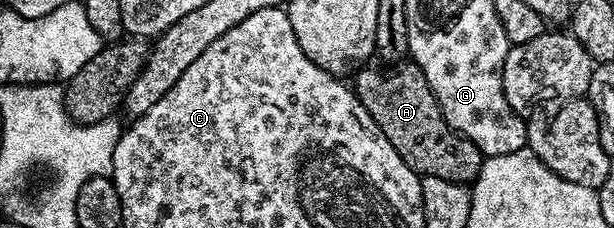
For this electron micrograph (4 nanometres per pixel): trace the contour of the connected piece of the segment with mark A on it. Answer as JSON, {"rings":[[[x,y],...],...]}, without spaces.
{"rings":[[[409,60],[396,68],[381,69],[385,70],[376,70],[369,64],[358,70],[355,93],[375,124],[379,124],[383,136],[391,140],[395,152],[418,176],[439,176],[439,180],[462,184],[476,182],[481,172],[482,152],[474,142],[449,127],[431,84],[427,84],[427,76],[423,76],[416,62]]]}

